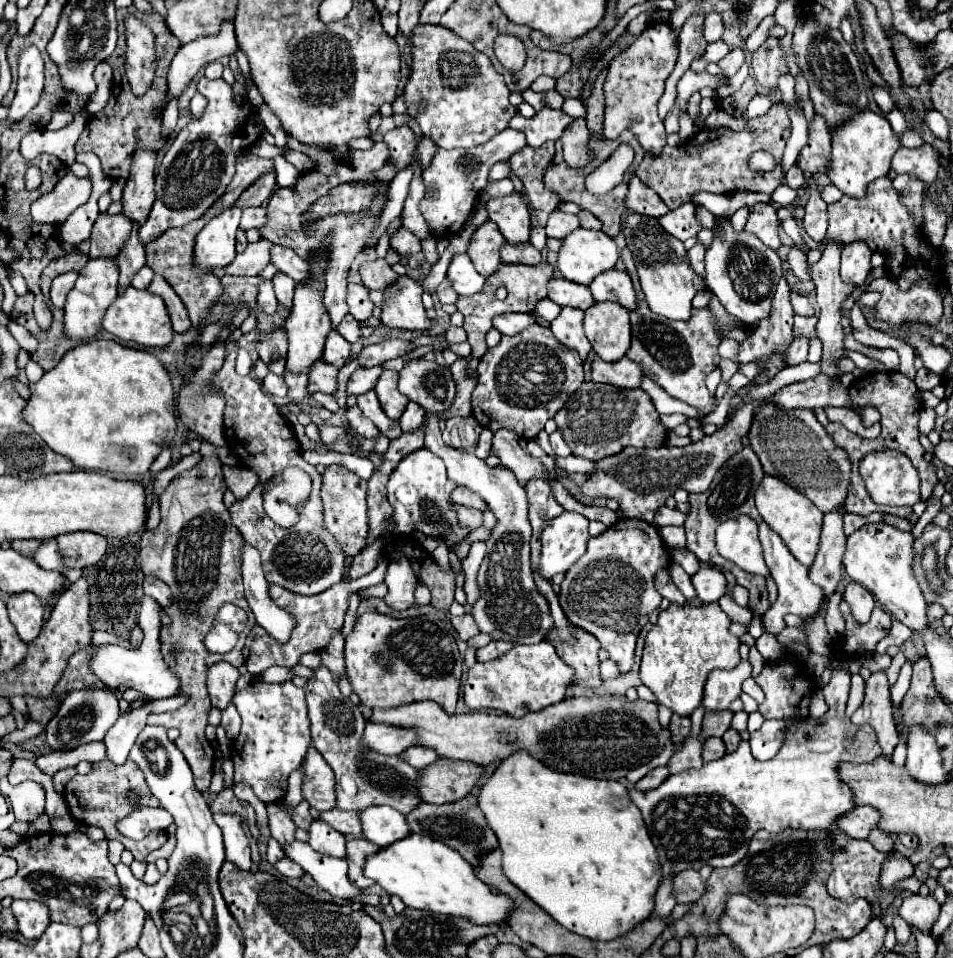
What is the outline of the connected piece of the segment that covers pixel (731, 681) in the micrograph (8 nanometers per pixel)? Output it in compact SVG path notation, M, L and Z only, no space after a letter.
M741 660L733 670L713 670L707 678L703 706L707 710L725 710L741 696L741 684L751 676L751 662Z

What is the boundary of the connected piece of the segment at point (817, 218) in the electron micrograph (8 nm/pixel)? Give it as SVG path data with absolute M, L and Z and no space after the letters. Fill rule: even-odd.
M805 172L805 178L807 178L807 184L811 186L811 194L807 200L807 214L803 218L803 228L811 240L821 242L827 232L827 204L821 200L819 190L815 188L815 182L809 172Z

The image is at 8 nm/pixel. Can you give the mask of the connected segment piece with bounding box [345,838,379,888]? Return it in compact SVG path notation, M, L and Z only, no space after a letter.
M355 838L355 840L347 842L345 858L349 862L349 882L353 882L357 888L367 888L367 886L375 884L363 876L363 862L365 862L365 856L369 856L377 850L379 850L379 846L367 842L365 838Z

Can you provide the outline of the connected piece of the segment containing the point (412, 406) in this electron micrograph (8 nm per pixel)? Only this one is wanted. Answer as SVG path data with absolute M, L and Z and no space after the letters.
M409 402L407 408L405 408L405 412L403 412L403 416L399 418L401 428L405 432L411 432L411 430L419 428L421 422L423 422L423 416L425 416L425 410L421 410L421 406L417 406L415 402Z

